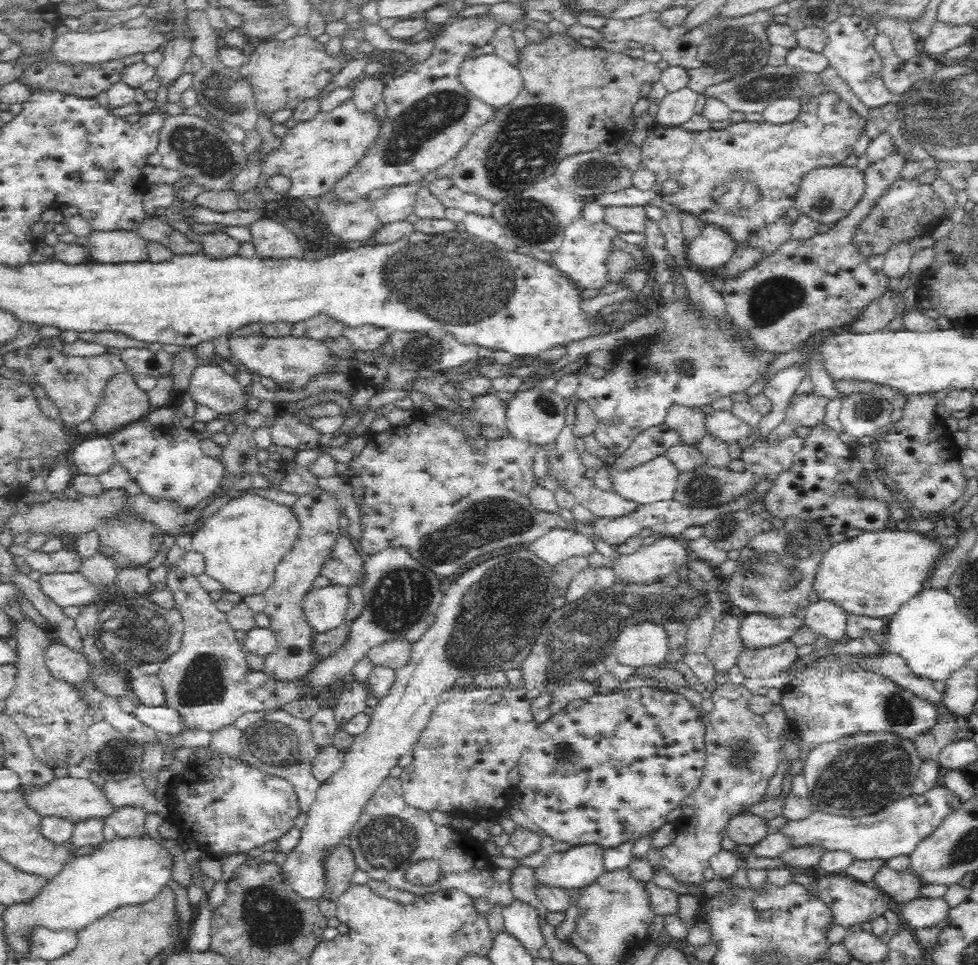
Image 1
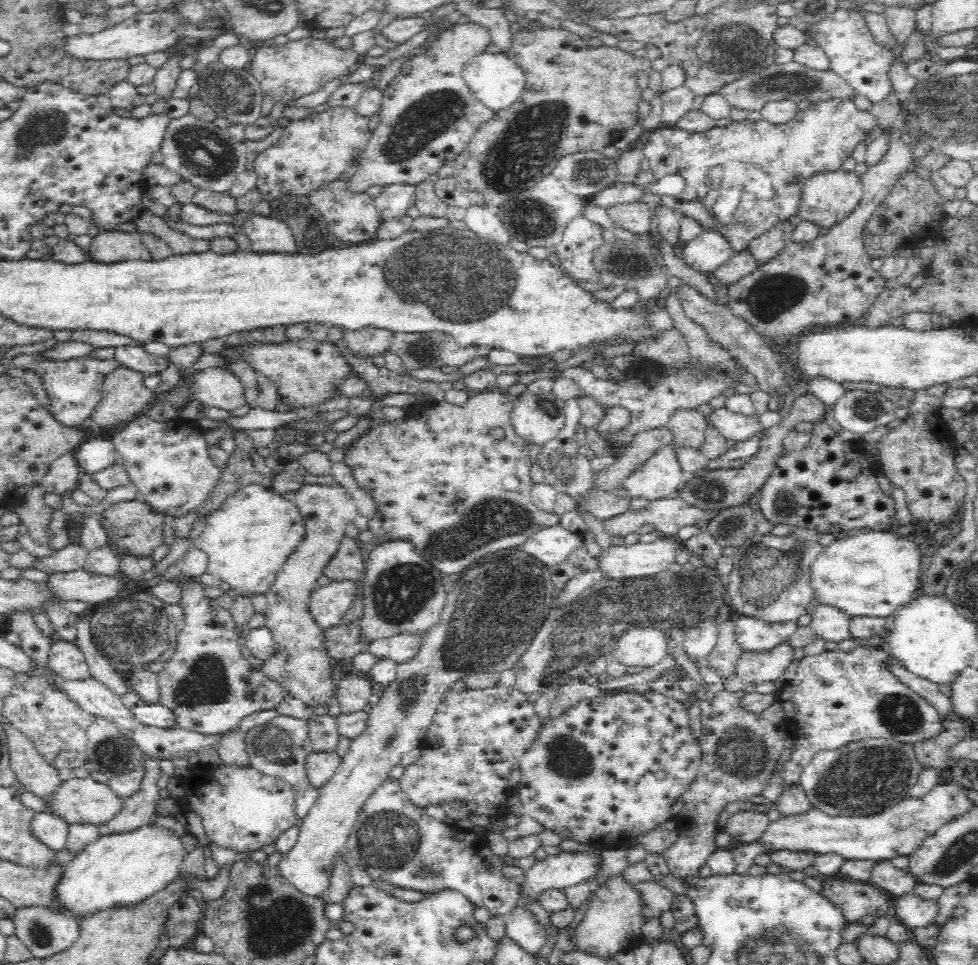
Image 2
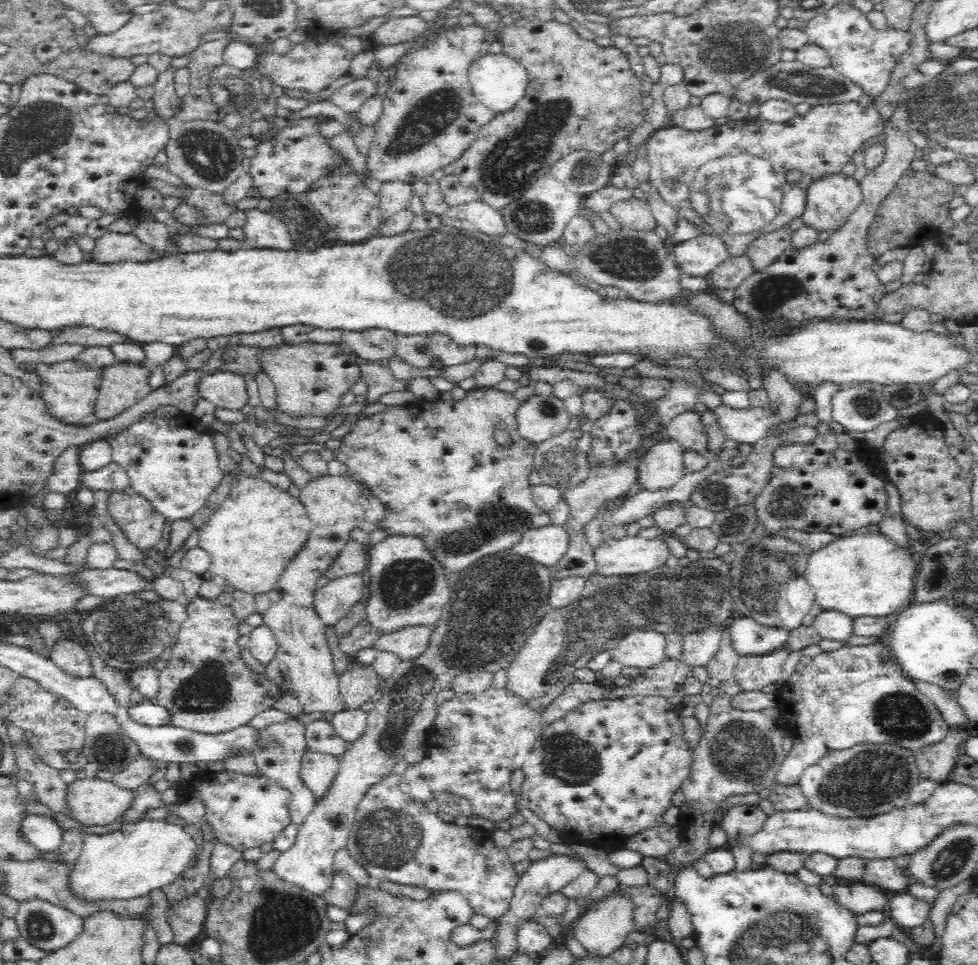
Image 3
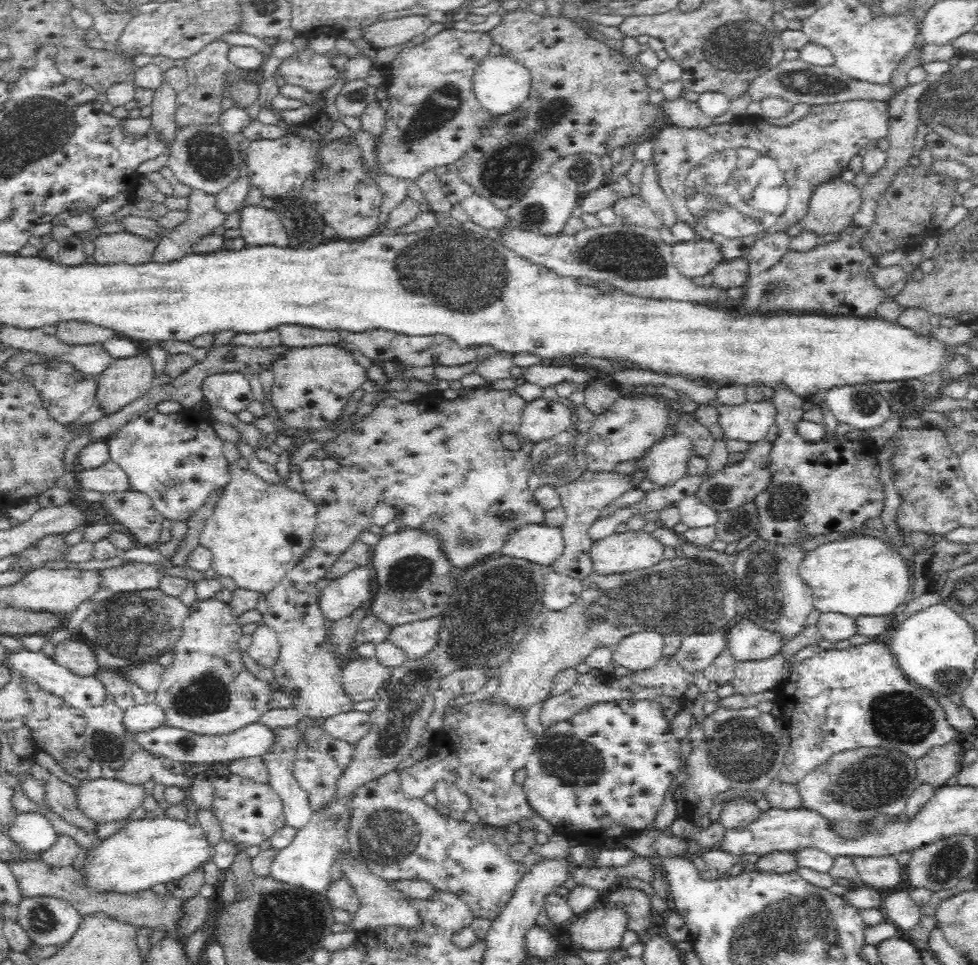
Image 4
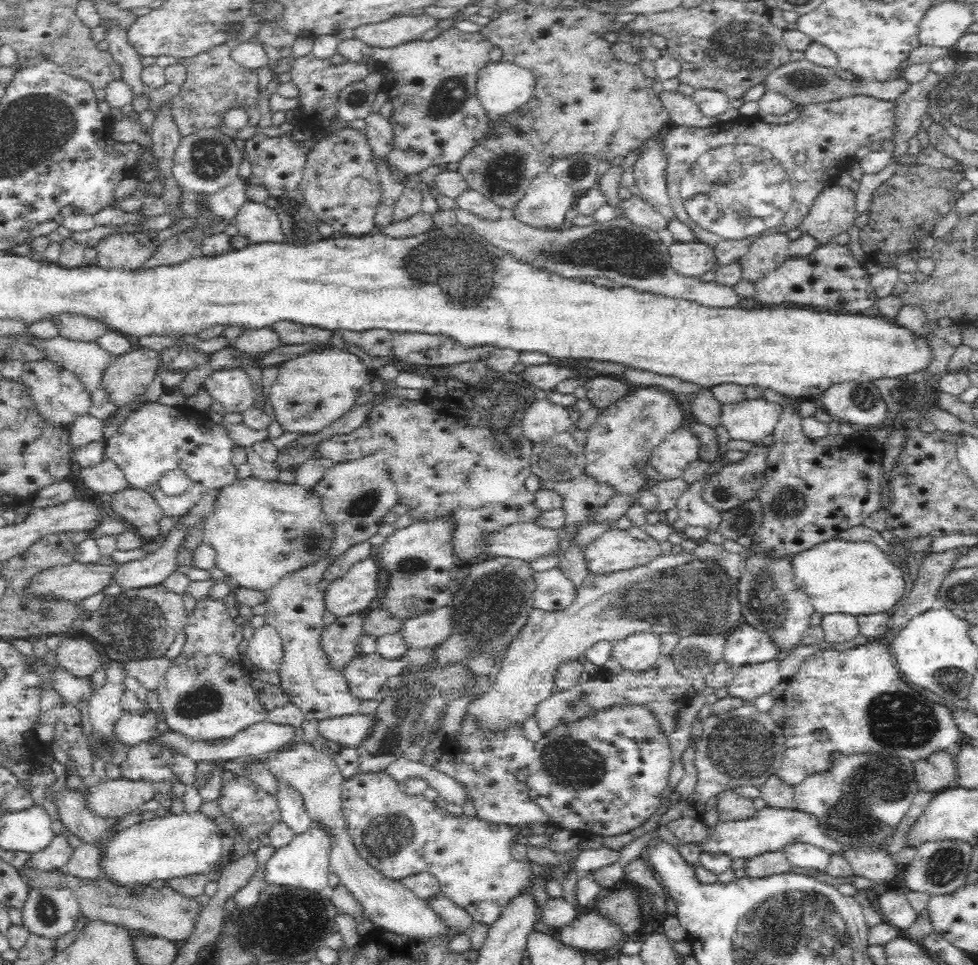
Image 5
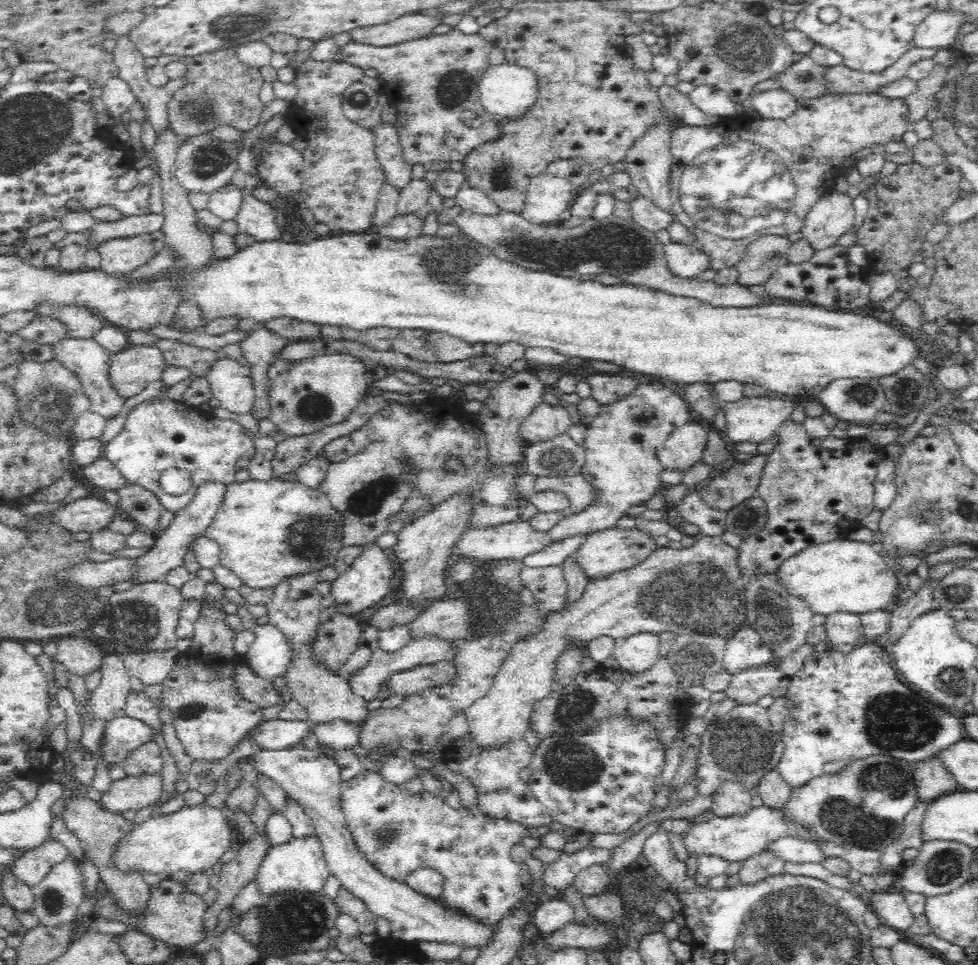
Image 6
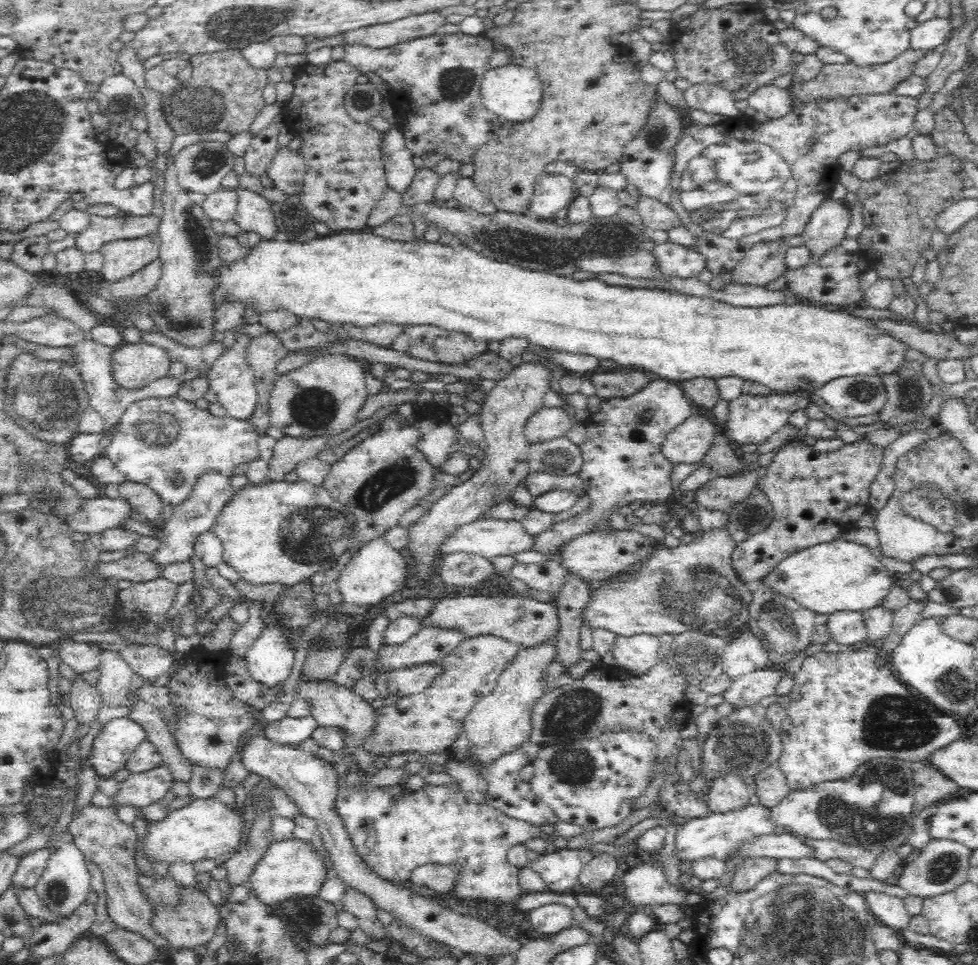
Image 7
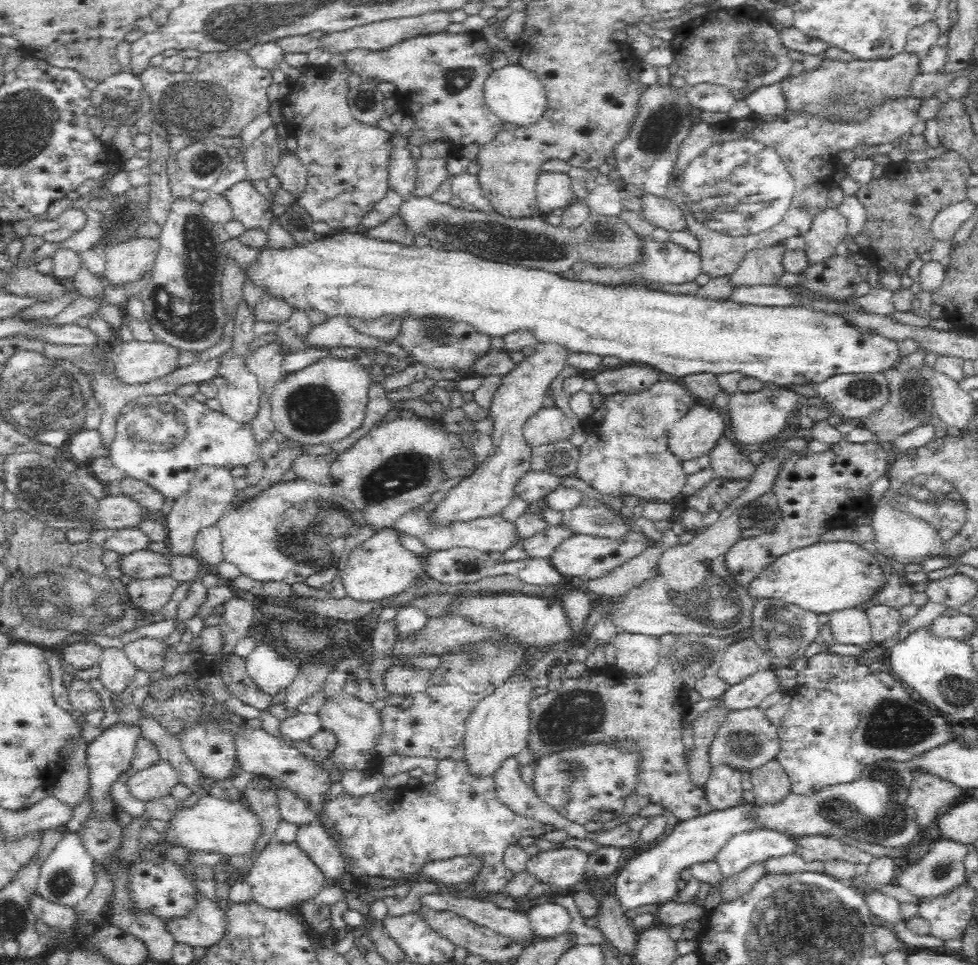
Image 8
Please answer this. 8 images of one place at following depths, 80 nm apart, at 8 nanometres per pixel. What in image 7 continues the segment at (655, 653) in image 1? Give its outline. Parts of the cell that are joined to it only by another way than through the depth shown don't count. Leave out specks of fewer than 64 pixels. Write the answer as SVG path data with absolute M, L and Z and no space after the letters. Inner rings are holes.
M649 634L617 635L612 653L617 666L624 668L628 676L646 674L660 658L659 637Z

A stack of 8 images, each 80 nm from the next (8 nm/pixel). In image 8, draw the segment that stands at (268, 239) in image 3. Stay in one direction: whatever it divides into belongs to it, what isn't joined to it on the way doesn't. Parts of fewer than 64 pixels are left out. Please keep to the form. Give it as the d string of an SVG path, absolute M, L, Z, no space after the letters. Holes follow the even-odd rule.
M242 179L221 194L226 200L226 204L230 205L234 220L242 222L247 229L261 228L268 230L273 216L270 202L254 188L251 180Z

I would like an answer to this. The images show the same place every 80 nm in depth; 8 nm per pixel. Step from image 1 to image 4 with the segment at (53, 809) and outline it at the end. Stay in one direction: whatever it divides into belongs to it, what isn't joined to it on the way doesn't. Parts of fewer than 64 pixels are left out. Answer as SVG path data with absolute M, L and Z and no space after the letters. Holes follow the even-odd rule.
M98 778L77 788L78 805L94 823L127 819L132 810L142 807L150 794L140 783Z

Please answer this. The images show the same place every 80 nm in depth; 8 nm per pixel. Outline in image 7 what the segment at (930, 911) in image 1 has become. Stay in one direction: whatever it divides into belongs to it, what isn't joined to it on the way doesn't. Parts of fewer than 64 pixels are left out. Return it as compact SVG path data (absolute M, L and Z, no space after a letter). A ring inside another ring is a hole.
M868 891L864 895L866 904L871 908L871 913L878 923L893 930L909 926L911 917L907 914L902 899L876 891Z

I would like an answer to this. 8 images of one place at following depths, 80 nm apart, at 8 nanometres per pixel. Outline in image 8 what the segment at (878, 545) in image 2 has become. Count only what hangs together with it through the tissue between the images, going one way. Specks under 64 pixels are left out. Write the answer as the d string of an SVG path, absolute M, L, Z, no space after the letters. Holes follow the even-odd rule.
M820 542L798 547L766 564L745 588L752 601L774 599L816 614L852 608L881 581L881 563L852 542Z

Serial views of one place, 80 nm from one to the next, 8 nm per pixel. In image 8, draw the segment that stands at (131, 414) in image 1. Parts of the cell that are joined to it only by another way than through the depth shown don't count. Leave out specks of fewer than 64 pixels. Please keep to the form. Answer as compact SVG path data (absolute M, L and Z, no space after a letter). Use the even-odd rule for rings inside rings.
M116 341L108 348L118 377L128 385L147 384L179 369L181 352L158 341Z

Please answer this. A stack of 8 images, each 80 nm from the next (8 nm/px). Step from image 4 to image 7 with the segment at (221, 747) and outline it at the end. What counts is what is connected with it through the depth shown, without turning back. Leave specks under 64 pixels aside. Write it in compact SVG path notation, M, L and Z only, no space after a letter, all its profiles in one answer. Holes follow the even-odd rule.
M311 713L302 717L287 714L279 721L272 721L263 732L280 744L296 746L299 742L310 740L311 734L318 727L319 724Z

